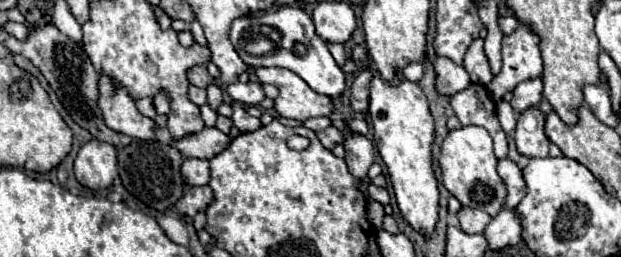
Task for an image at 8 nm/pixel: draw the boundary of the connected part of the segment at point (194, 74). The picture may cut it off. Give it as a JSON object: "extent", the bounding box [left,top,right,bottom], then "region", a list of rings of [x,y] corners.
{"extent":[189,66,211,88],"region":[[[193,66],[193,68],[189,68],[189,82],[193,86],[207,88],[211,84],[211,78],[209,78],[209,72],[205,70],[205,66]]]}

